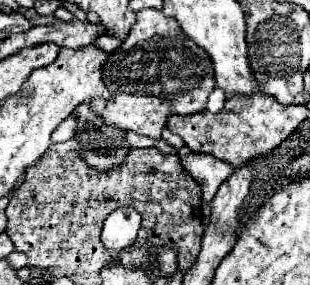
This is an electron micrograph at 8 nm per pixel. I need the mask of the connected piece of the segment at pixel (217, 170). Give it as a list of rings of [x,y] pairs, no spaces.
[[[190,152],[182,158],[182,166],[192,174],[194,180],[204,184],[204,202],[212,200],[218,186],[230,176],[230,170],[234,170],[230,164],[214,158],[212,154],[200,154]]]

